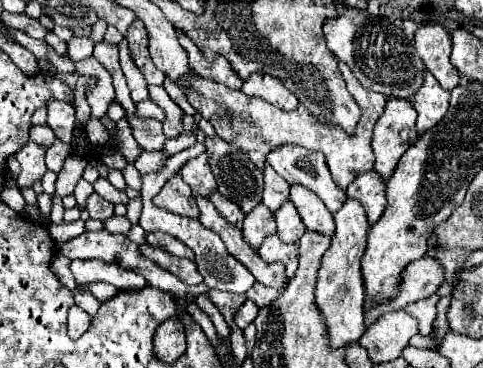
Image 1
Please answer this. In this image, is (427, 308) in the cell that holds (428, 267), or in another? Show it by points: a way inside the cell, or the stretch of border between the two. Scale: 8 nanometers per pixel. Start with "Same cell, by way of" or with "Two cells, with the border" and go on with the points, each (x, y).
Two cells, with the border (404, 310), (409, 304), (421, 301), (422, 299), (426, 299), (426, 297), (430, 297), (430, 295), (434, 295), (434, 293), (438, 292)

